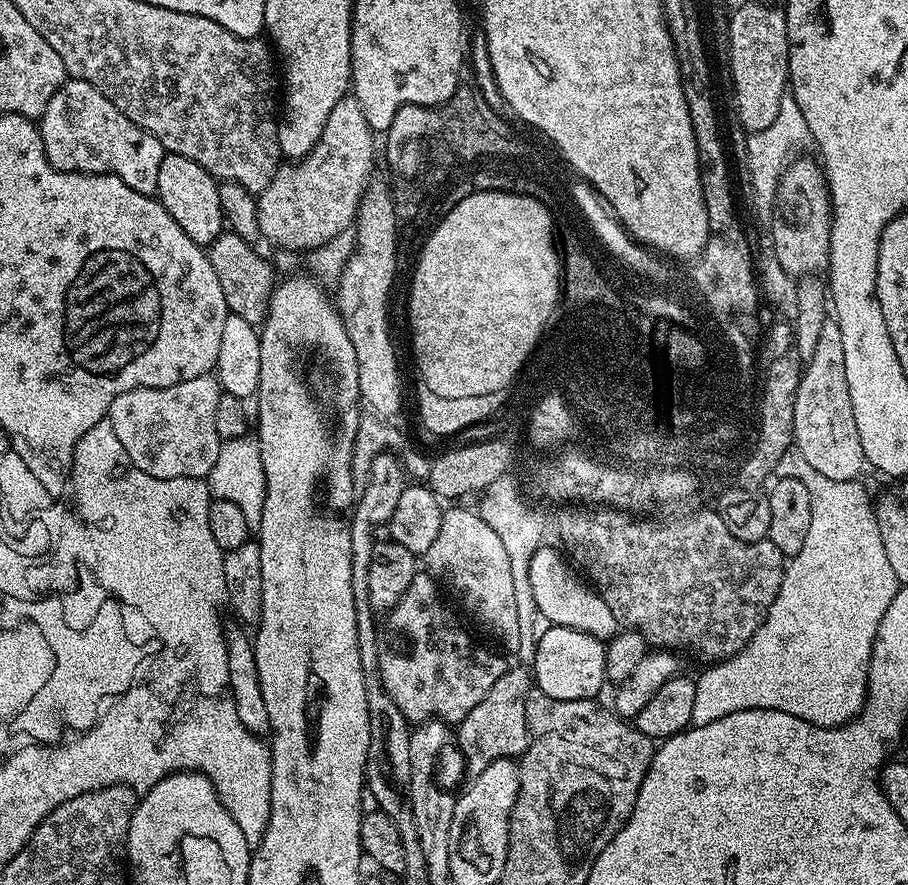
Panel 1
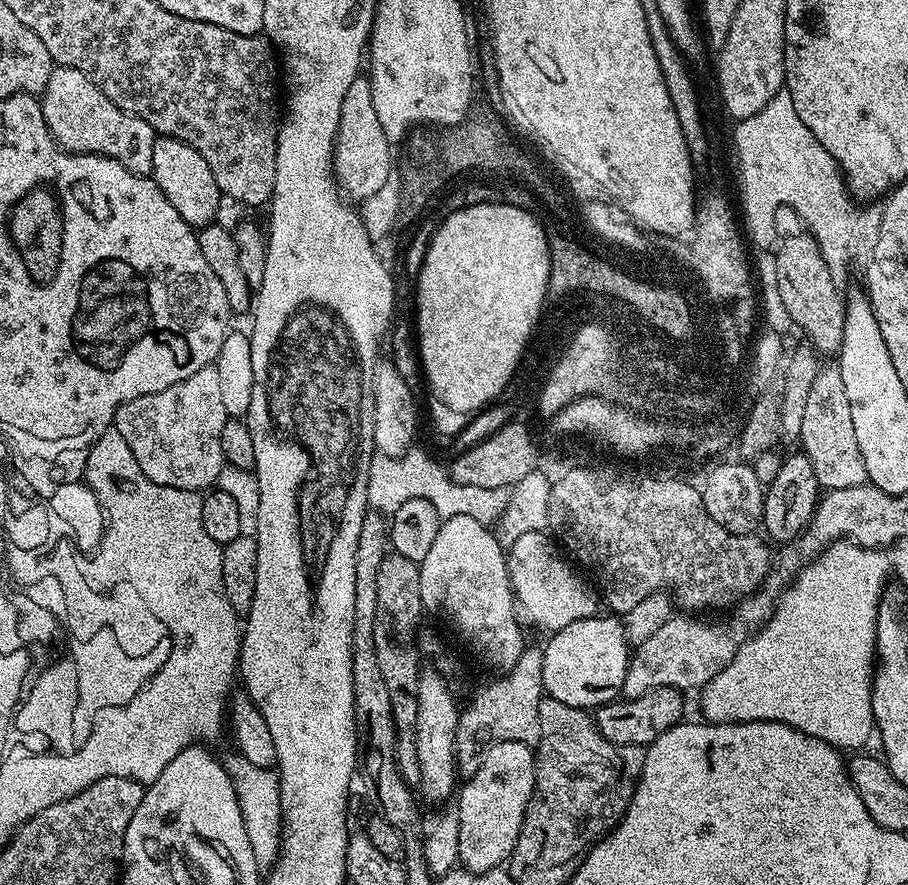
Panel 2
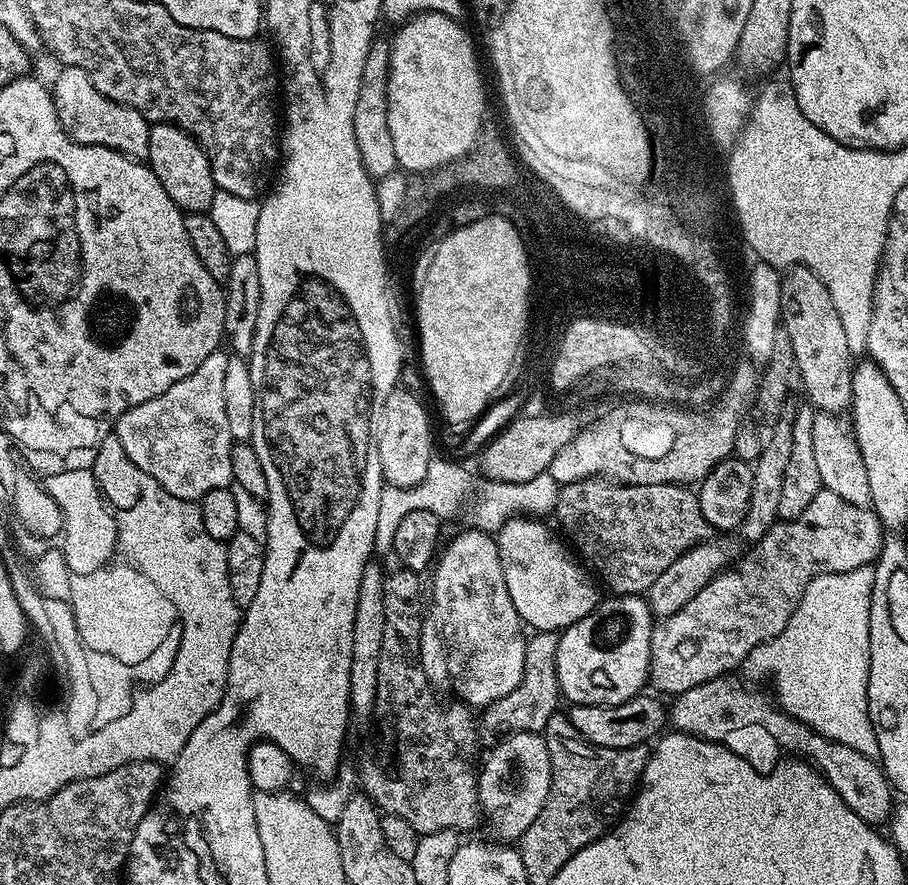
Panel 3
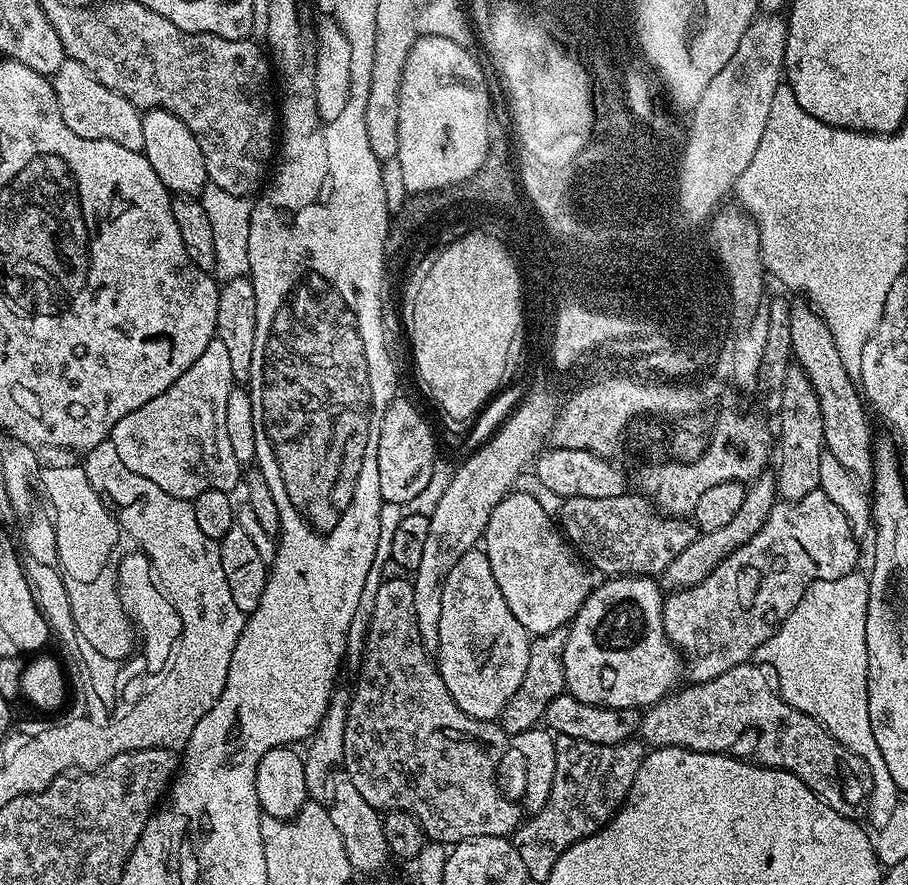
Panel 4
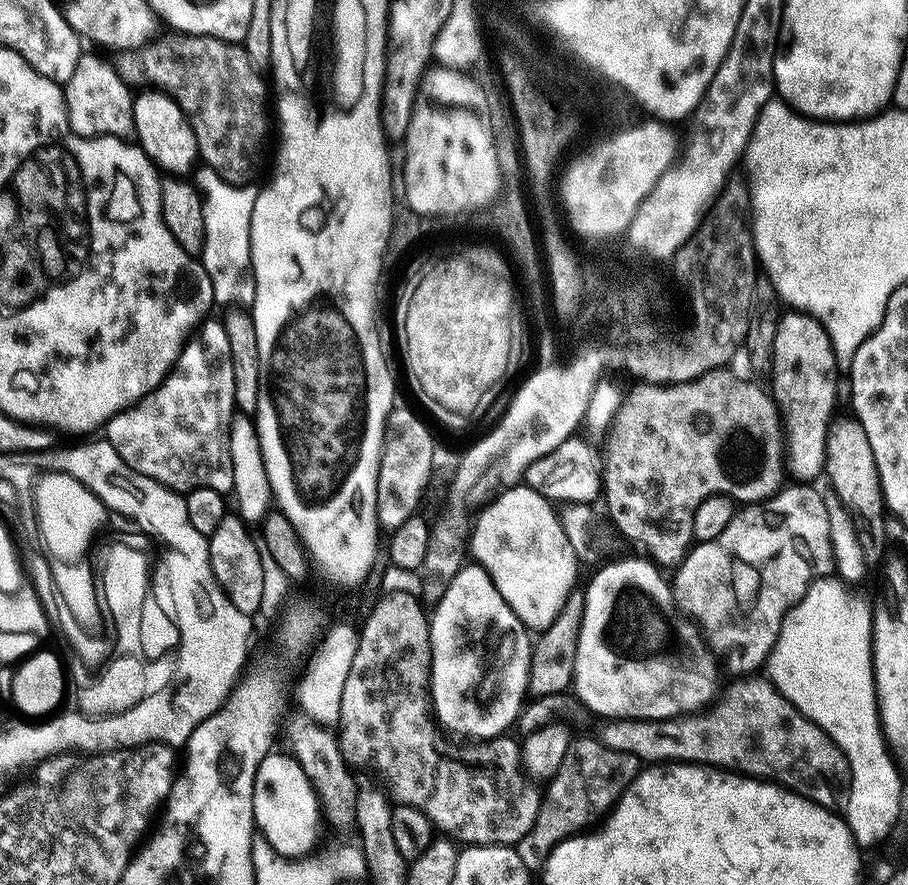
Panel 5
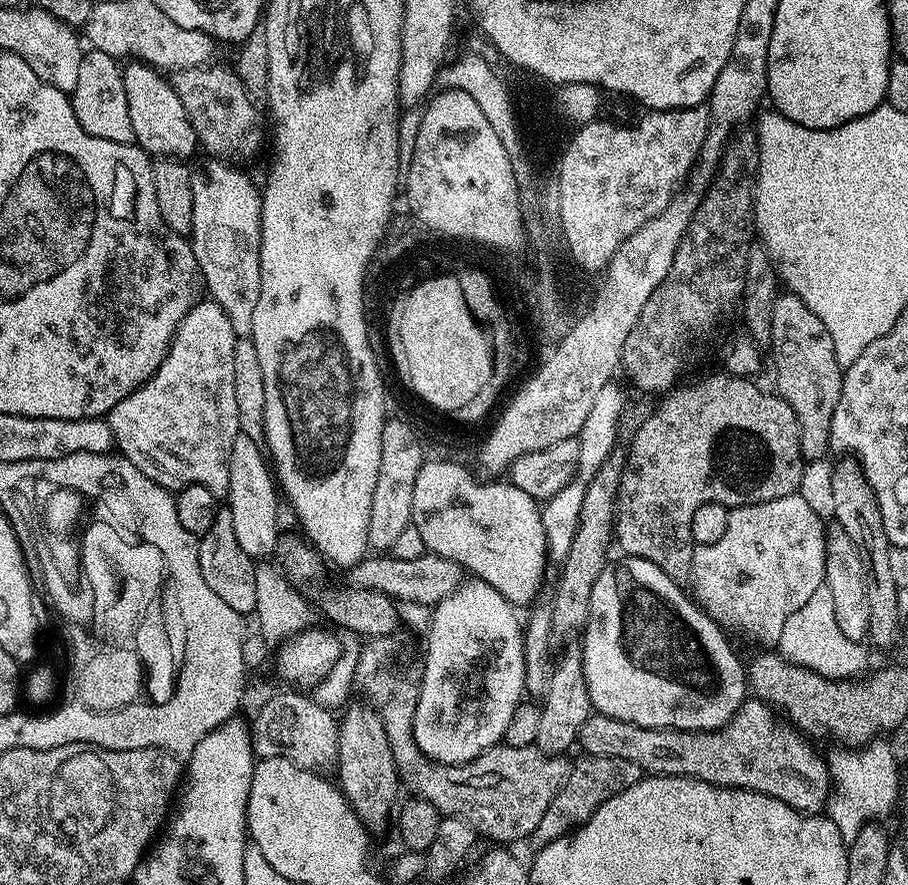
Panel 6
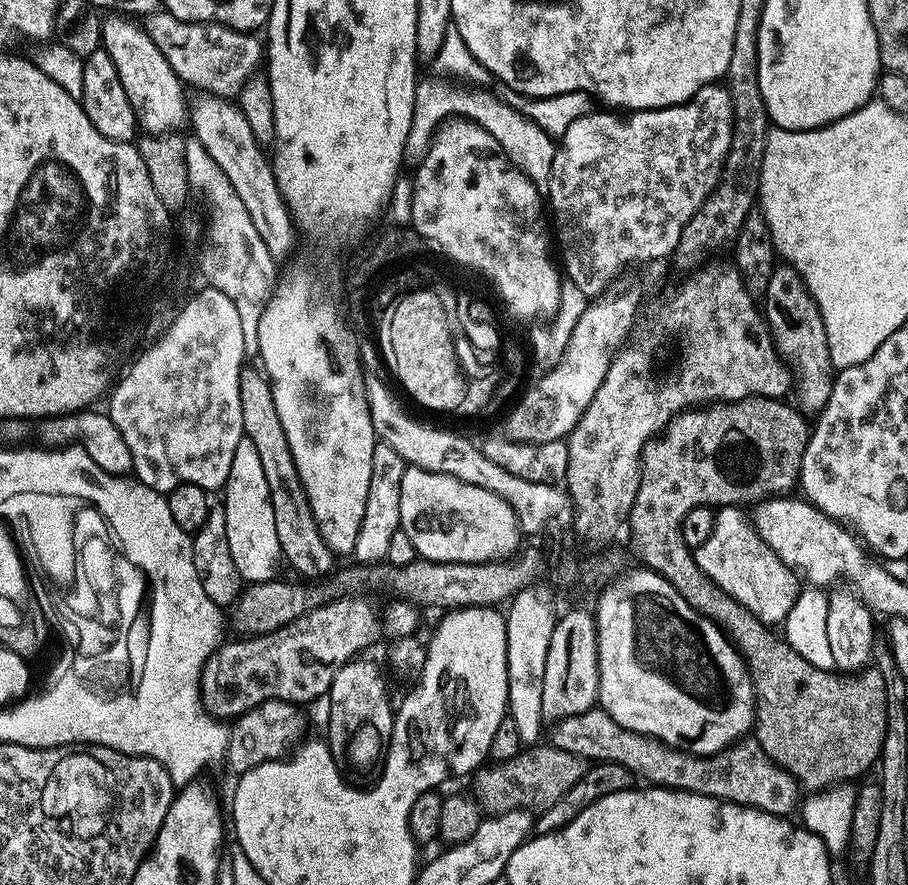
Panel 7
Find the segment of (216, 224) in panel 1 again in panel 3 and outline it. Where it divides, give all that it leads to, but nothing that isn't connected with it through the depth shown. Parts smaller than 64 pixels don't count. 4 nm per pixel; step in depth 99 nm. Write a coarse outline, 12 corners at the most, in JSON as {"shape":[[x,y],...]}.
{"shape":[[152,124],[149,168],[185,213],[208,212],[210,162],[176,124]]}

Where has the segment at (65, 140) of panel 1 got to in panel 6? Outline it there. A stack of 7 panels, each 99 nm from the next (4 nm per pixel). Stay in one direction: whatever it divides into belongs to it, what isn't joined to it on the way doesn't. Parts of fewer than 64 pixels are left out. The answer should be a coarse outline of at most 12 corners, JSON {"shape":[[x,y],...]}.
{"shape":[[85,51],[70,99],[86,134],[133,143],[117,57]]}

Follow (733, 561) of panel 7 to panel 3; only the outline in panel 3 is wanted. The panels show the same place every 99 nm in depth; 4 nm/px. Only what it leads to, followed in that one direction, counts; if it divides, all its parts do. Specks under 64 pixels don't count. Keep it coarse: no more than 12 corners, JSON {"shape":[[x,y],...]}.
{"shape":[[821,487],[676,614],[657,693],[743,665],[816,576],[869,567],[886,529]]}

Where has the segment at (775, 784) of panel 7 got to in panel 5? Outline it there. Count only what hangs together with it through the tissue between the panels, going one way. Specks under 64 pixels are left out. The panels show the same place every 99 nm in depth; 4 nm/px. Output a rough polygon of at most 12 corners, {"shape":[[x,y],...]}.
{"shape":[[771,680],[703,710],[613,719],[642,762],[727,768],[835,809],[846,754]]}

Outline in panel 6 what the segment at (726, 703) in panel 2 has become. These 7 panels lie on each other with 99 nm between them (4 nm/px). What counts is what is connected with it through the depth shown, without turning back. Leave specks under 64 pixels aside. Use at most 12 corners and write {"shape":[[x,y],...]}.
{"shape":[[823,587],[786,618],[778,651],[823,676],[865,671]]}

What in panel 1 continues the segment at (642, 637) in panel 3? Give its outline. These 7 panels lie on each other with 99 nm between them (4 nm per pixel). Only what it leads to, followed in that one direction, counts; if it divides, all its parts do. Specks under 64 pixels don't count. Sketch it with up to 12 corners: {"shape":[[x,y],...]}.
{"shape":[[576,628],[539,633],[530,665],[550,698],[590,700],[606,644]]}

